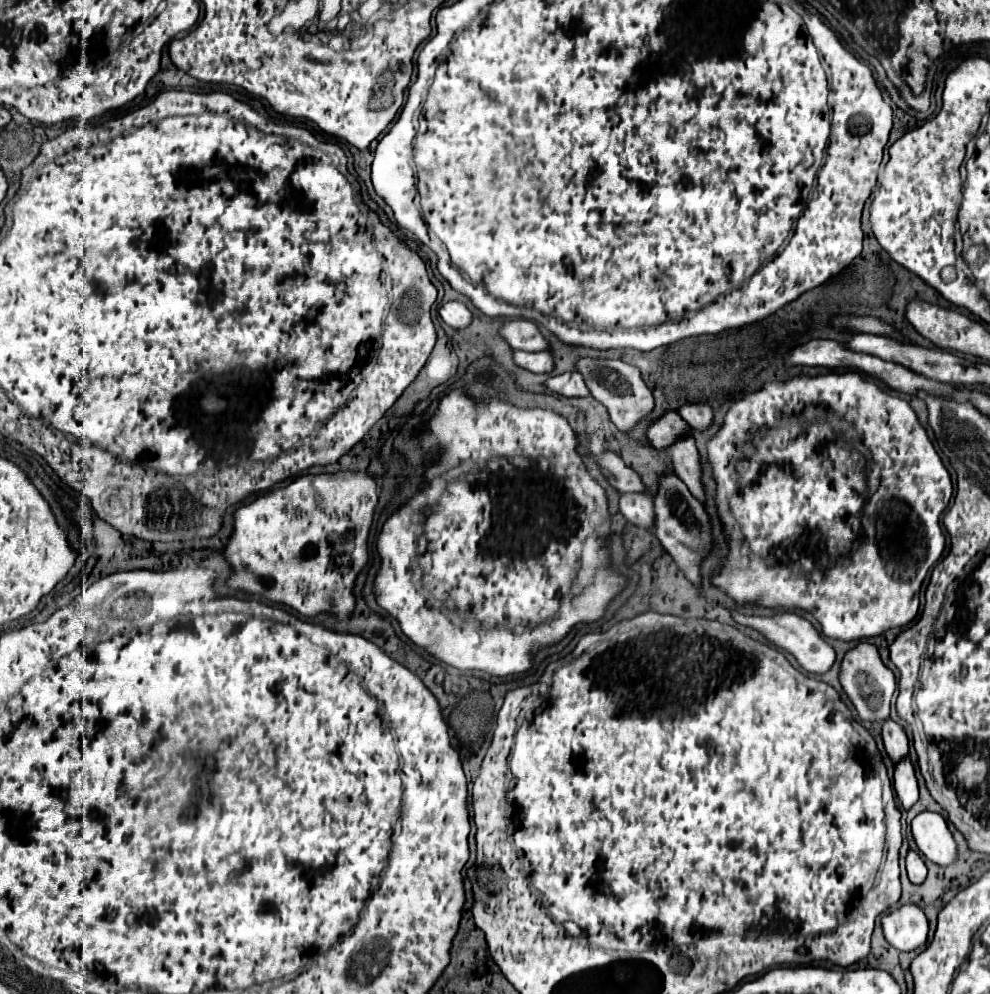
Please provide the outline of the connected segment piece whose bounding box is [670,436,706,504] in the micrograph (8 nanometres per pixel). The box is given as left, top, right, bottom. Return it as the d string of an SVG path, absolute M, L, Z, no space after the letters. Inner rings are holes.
M688 436L680 442L676 442L670 448L670 456L672 456L674 470L676 470L678 478L704 504L706 502L706 492L704 492L704 484L702 484L702 464L700 464L700 454L696 450L694 438Z

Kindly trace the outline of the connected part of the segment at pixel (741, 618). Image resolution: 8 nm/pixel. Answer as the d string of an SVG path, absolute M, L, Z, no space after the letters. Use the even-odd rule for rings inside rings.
M732 612L732 618L734 618L736 624L758 630L772 644L776 644L778 648L784 648L786 652L790 652L806 672L824 674L832 668L832 664L836 660L836 654L834 654L832 646L828 646L822 640L822 636L816 632L816 628L806 618L802 618L798 614L788 614L786 612L786 614L776 614L776 616L744 616L744 614L738 614L738 612Z

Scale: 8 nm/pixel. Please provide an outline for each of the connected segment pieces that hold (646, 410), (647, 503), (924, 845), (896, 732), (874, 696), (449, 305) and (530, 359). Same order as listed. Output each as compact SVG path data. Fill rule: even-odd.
M582 358L576 364L576 370L586 378L586 384L592 396L602 402L616 428L624 434L630 434L634 426L638 426L652 410L654 410L654 396L650 388L644 384L640 370L636 366L624 364L620 360L602 360L602 358Z
M622 494L620 512L630 524L654 530L654 504L648 494Z
M920 812L912 824L912 836L918 850L932 862L948 866L956 860L956 842L948 830L948 824L938 812Z
M888 718L886 722L882 722L882 738L884 738L884 748L886 748L888 756L892 758L892 762L898 762L904 754L908 754L906 732L894 720Z
M860 642L854 648L850 648L840 662L838 680L840 680L842 690L846 692L846 696L850 698L850 702L854 704L854 708L858 710L858 716L862 720L882 722L890 716L890 698L896 690L896 678L894 678L892 670L886 668L884 662L880 660L880 654L878 654L874 644Z
M446 302L442 308L440 308L441 319L450 327L454 329L462 329L468 326L473 315L466 304L462 302Z
M514 350L514 362L534 374L550 374L554 370L552 352L522 352Z

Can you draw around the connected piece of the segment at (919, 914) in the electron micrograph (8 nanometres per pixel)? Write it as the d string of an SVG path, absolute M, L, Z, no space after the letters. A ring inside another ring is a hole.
M904 904L882 918L882 930L888 944L900 952L910 952L926 944L928 920L918 906Z

